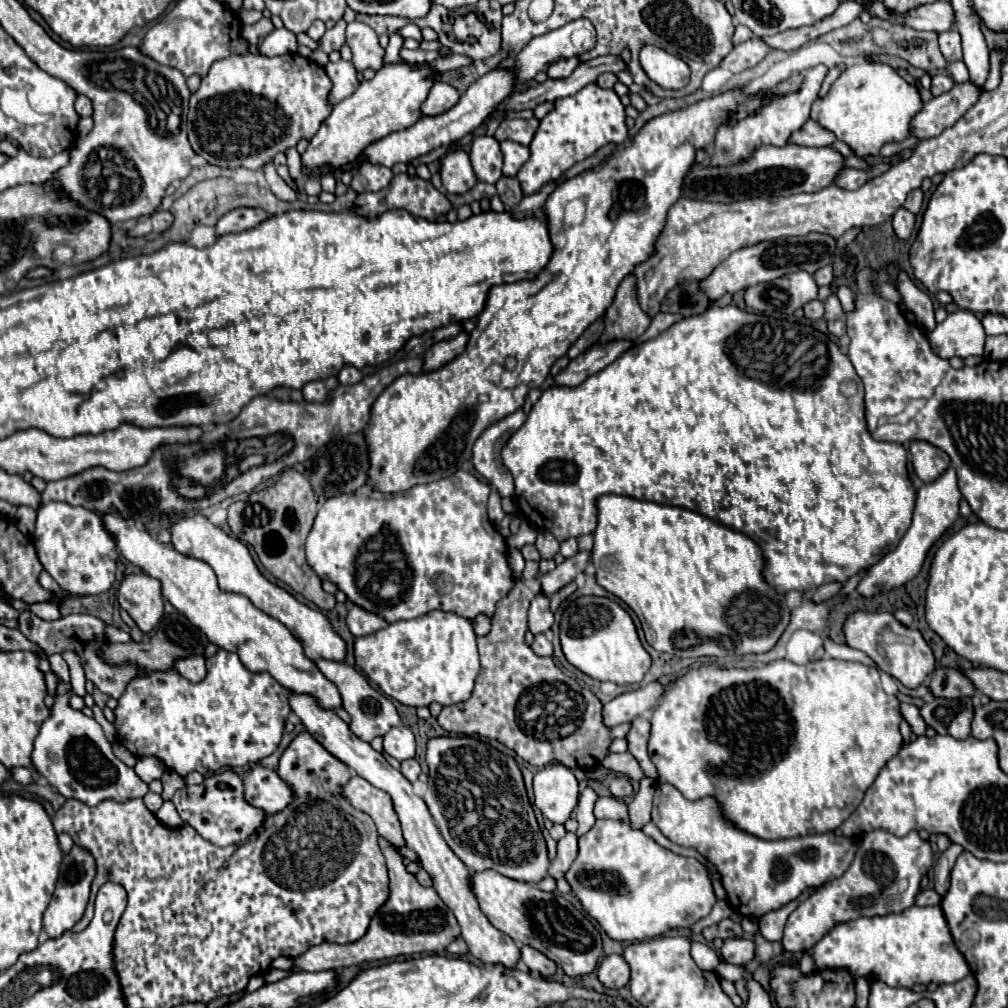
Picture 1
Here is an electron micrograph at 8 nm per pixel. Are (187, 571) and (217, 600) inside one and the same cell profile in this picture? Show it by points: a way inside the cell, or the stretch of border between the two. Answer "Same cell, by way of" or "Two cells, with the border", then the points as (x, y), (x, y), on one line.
Same cell, by way of (201, 585)

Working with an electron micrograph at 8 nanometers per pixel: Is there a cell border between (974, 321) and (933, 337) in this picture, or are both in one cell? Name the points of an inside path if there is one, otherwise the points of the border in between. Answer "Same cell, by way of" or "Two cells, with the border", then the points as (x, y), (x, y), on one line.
Same cell, by way of (958, 323)

